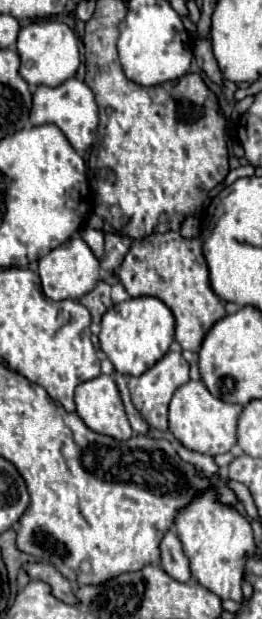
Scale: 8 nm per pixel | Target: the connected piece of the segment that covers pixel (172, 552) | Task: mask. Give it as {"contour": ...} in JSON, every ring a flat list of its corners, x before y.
{"contour":[[175,530,165,532,165,536,159,544,159,550,161,550,161,568,171,578,175,578,179,582,187,582,191,578,189,560,183,554,183,548,181,548,181,542,179,542]]}

